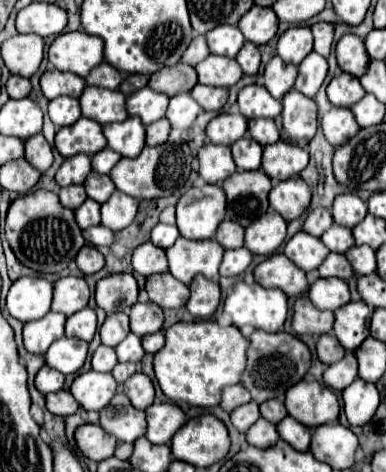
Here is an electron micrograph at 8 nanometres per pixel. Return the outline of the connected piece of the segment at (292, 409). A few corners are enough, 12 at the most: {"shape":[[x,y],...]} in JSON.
{"shape":[[317,381],[287,389],[285,407],[307,427],[337,421],[335,393]]}

